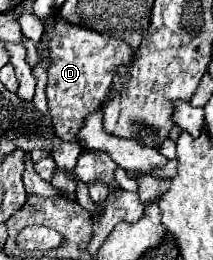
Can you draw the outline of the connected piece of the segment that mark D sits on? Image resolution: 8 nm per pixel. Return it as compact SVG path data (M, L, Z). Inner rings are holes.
M55 21L53 31L47 35L49 41L49 81L47 81L47 107L53 117L57 135L69 143L81 143L77 139L77 129L85 123L85 115L103 109L111 99L113 77L121 65L129 67L133 61L133 51L121 39L105 37L97 31L69 25L65 21Z

